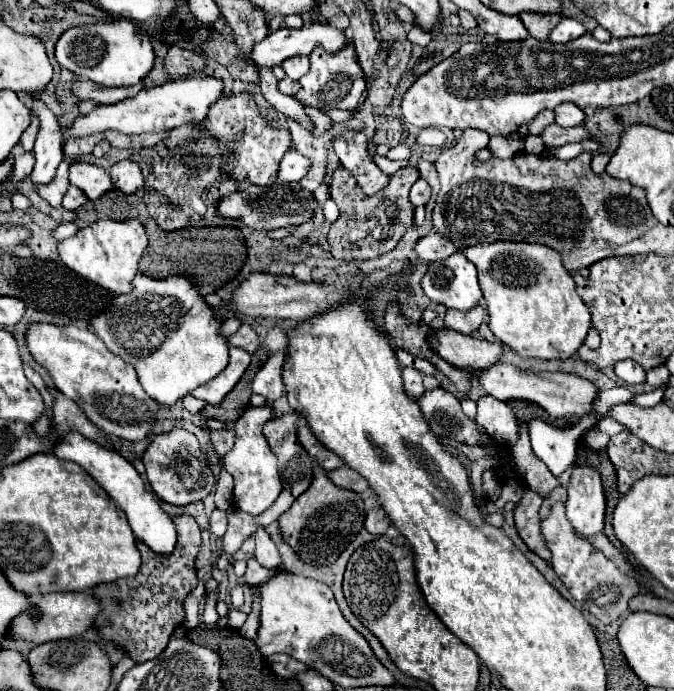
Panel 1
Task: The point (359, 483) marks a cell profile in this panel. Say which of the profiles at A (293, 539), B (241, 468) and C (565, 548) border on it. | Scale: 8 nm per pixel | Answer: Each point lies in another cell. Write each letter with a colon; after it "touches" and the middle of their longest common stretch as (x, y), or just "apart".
A: touches (343, 487)
B: apart
C: apart

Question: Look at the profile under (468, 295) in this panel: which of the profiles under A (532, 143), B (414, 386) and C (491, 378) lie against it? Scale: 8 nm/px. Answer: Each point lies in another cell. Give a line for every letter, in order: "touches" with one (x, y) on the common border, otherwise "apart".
A: apart
B: apart
C: apart

